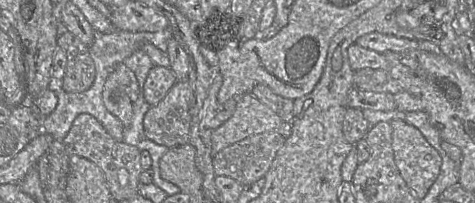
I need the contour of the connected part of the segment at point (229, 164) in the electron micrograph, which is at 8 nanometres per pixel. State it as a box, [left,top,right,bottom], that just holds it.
[213,131,286,186]

